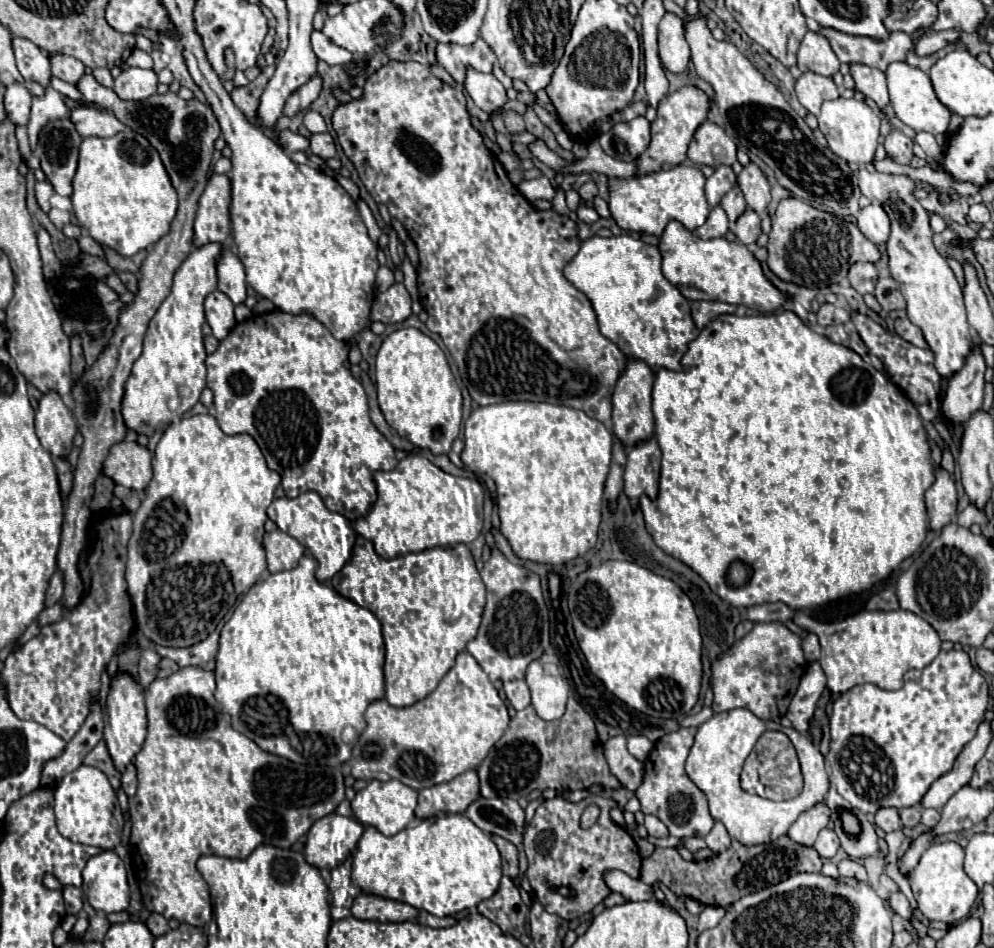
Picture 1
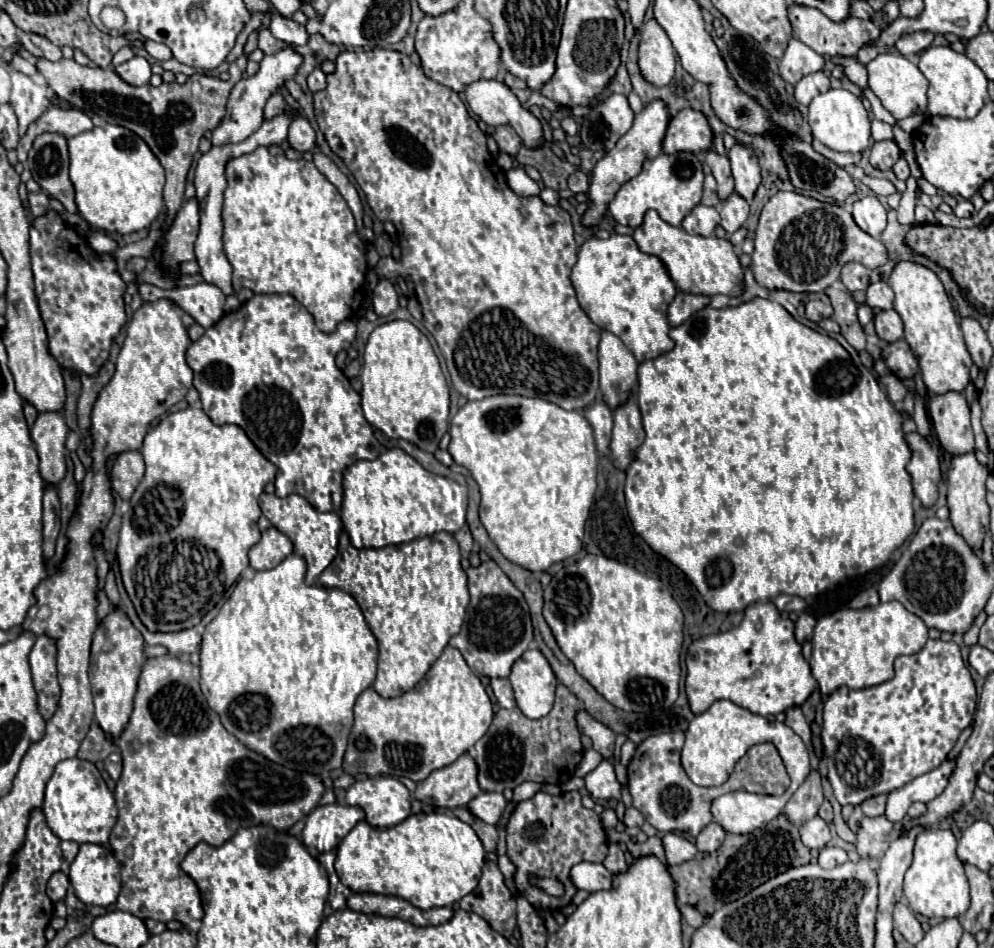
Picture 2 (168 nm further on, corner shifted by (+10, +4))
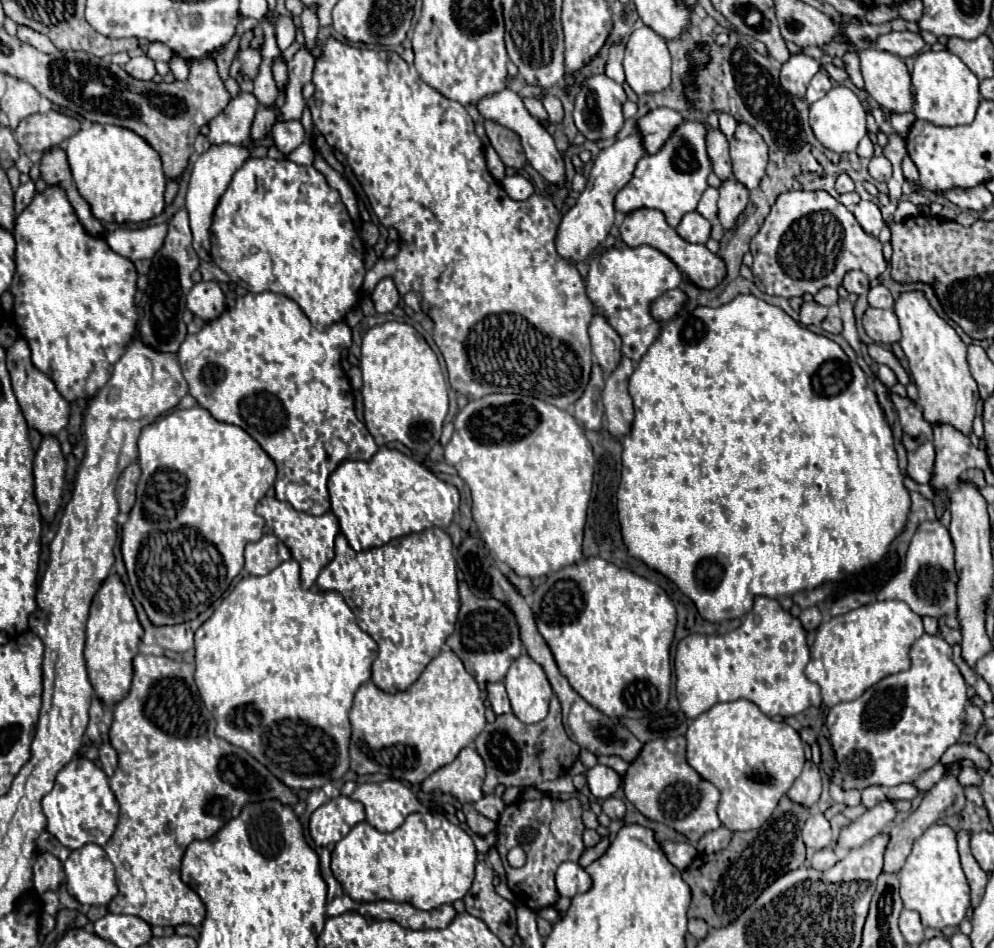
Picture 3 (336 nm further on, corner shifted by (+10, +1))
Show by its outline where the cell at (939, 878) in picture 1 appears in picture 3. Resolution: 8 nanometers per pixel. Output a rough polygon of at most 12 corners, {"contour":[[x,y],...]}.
{"contour":[[930,825],[898,873],[924,927],[958,927],[970,909],[956,833]]}

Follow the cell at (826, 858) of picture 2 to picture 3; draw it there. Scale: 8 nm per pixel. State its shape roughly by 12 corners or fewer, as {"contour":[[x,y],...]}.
{"contour":[[832,849],[814,853],[810,865],[826,871],[836,865],[838,855]]}

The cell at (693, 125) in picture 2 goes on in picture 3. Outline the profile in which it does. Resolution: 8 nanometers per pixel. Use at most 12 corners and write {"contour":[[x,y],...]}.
{"contour":[[658,107],[636,121],[644,151],[654,155],[680,123]]}

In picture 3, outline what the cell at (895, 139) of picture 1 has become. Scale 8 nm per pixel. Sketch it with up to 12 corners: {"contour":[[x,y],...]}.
{"contour":[[884,155],[872,157],[868,171],[876,181],[892,177],[892,165]]}

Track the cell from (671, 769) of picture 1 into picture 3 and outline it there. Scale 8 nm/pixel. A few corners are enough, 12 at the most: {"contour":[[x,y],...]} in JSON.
{"contour":[[685,736],[646,743],[622,779],[642,815],[698,841],[720,791]]}

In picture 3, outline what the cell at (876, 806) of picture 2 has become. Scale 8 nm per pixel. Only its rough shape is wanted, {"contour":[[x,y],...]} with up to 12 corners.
{"contour":[[872,785],[862,791],[862,805],[870,809],[884,801],[886,789]]}

